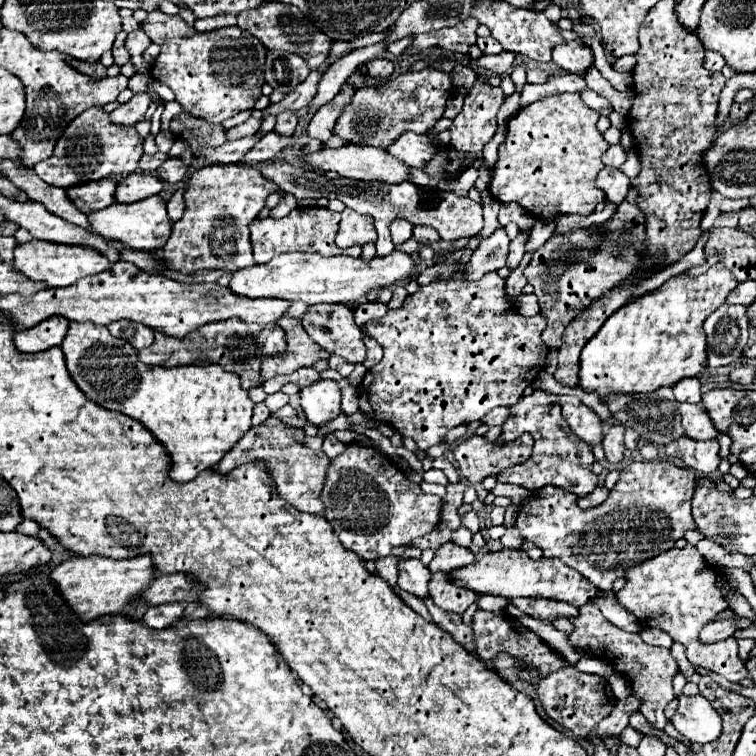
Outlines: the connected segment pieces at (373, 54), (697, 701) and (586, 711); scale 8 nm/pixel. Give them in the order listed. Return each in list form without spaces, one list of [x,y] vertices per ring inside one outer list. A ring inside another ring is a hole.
[[[382,41],[382,43],[370,45],[370,47],[354,49],[346,57],[334,61],[318,83],[318,93],[314,95],[314,99],[310,101],[310,107],[308,107],[310,113],[316,113],[322,105],[326,105],[330,99],[334,99],[334,95],[340,91],[340,87],[346,83],[346,79],[358,69],[358,65],[362,65],[370,59],[376,59],[376,57],[388,57],[386,47],[388,47],[388,41]]]
[[[680,695],[678,701],[680,707],[670,721],[680,735],[698,745],[706,745],[720,737],[722,717],[704,695]]]
[[[566,665],[548,677],[544,677],[538,687],[536,695],[546,711],[546,715],[562,729],[574,733],[574,737],[584,739],[588,735],[588,723],[598,723],[598,719],[604,719],[610,715],[610,709],[614,709],[614,695],[608,685],[608,681],[600,675],[588,675],[580,673],[574,665]],[[574,693],[598,693],[598,695],[580,695],[576,697]]]

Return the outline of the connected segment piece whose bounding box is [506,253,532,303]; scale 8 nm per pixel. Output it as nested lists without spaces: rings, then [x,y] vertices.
[[[526,253],[524,259],[522,259],[522,263],[520,263],[520,267],[514,271],[514,277],[508,277],[508,279],[506,279],[506,293],[508,293],[508,299],[510,299],[512,303],[514,303],[514,299],[520,295],[522,287],[526,285],[526,279],[522,277],[522,271],[524,271],[524,267],[528,265],[530,257],[532,257],[532,253]]]

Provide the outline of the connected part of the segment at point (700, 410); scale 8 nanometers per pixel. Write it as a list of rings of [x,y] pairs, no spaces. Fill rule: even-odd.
[[[680,403],[678,405],[680,417],[682,417],[682,427],[686,431],[686,437],[696,439],[696,441],[706,441],[706,439],[714,439],[718,435],[718,431],[714,429],[706,409],[698,403]]]

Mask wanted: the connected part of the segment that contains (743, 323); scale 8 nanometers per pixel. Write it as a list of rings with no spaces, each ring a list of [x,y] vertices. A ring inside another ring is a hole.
[[[720,305],[704,321],[708,347],[706,365],[710,369],[732,365],[744,353],[748,341],[748,317],[744,305]]]

